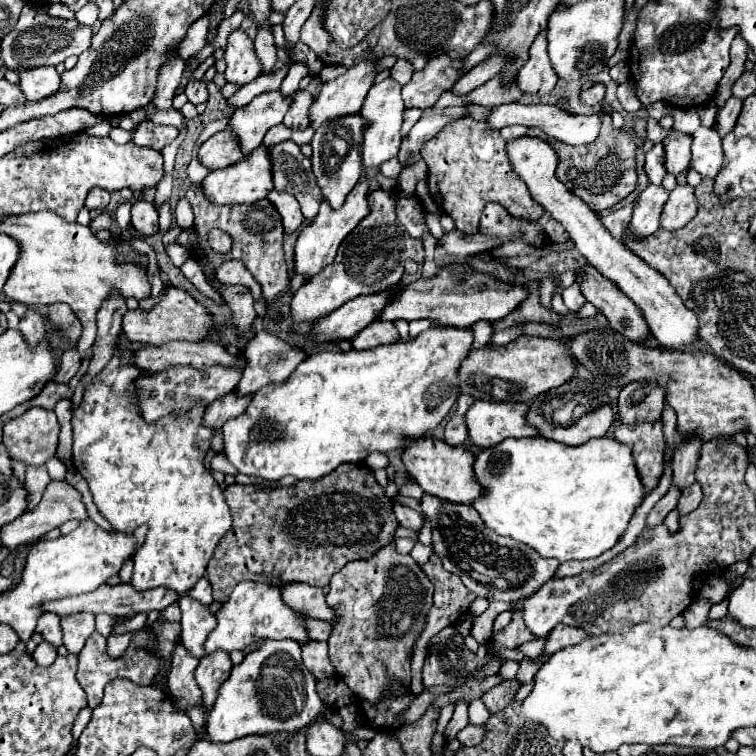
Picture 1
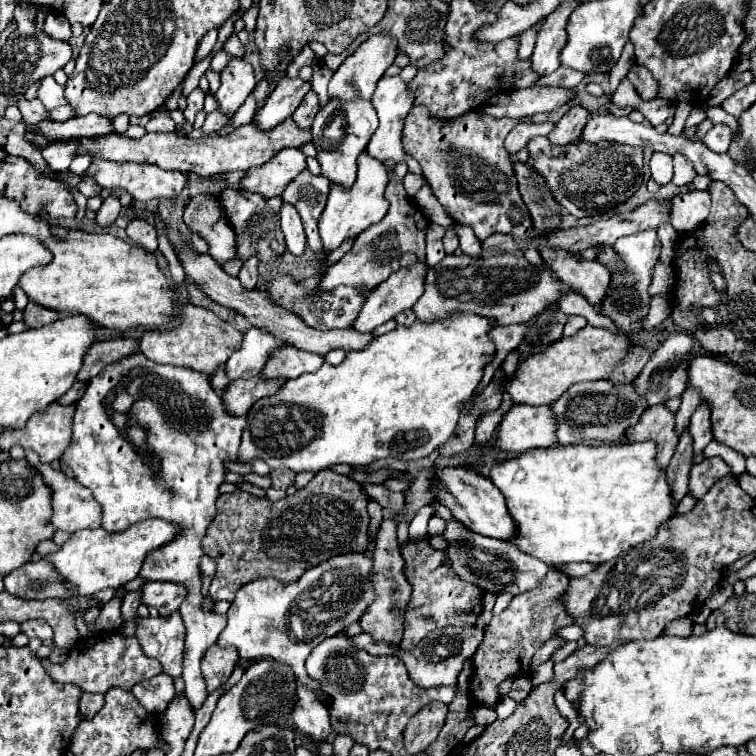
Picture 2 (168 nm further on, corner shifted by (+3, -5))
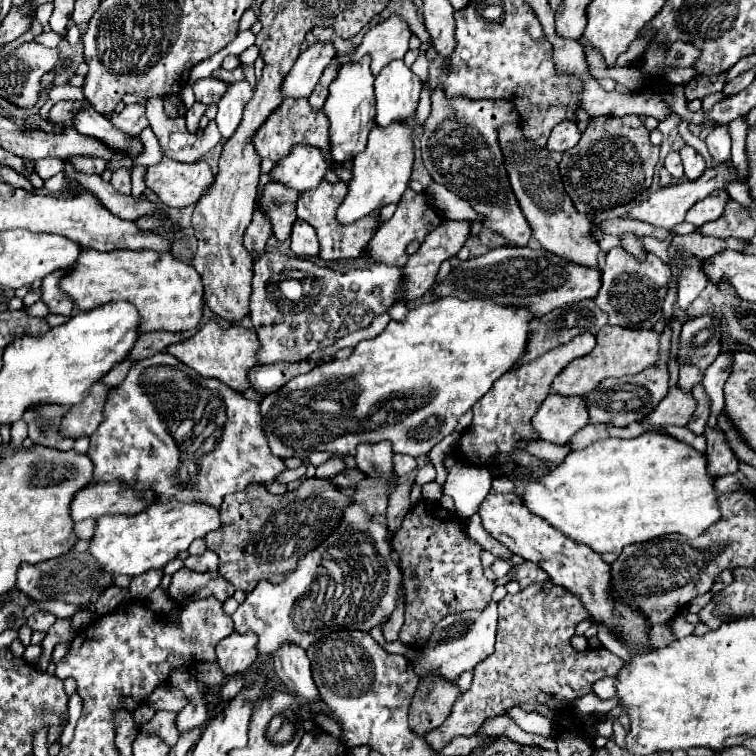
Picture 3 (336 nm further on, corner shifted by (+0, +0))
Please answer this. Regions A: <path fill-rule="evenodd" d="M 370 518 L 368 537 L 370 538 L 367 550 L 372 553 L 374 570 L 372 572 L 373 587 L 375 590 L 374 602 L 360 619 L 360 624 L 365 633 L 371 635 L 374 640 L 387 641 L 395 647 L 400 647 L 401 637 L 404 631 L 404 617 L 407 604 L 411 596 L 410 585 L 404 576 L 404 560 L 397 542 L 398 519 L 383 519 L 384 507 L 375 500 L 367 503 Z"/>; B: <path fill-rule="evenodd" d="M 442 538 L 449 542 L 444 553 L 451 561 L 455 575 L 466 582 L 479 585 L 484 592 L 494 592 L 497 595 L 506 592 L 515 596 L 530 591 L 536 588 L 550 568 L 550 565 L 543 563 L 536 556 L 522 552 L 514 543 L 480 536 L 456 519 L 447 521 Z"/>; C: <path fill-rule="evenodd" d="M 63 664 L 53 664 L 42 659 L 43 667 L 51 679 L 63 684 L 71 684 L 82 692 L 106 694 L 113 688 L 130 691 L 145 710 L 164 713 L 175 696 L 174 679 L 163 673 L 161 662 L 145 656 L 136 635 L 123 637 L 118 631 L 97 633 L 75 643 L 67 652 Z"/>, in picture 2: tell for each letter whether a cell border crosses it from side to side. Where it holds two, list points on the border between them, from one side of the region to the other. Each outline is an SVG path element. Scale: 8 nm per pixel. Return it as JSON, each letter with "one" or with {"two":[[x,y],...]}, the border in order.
{"A":{"two":[[384,519],[380,523],[375,535],[376,544],[372,552]]},"B":"one","C":{"two":[[162,673],[142,679],[129,690]]}}

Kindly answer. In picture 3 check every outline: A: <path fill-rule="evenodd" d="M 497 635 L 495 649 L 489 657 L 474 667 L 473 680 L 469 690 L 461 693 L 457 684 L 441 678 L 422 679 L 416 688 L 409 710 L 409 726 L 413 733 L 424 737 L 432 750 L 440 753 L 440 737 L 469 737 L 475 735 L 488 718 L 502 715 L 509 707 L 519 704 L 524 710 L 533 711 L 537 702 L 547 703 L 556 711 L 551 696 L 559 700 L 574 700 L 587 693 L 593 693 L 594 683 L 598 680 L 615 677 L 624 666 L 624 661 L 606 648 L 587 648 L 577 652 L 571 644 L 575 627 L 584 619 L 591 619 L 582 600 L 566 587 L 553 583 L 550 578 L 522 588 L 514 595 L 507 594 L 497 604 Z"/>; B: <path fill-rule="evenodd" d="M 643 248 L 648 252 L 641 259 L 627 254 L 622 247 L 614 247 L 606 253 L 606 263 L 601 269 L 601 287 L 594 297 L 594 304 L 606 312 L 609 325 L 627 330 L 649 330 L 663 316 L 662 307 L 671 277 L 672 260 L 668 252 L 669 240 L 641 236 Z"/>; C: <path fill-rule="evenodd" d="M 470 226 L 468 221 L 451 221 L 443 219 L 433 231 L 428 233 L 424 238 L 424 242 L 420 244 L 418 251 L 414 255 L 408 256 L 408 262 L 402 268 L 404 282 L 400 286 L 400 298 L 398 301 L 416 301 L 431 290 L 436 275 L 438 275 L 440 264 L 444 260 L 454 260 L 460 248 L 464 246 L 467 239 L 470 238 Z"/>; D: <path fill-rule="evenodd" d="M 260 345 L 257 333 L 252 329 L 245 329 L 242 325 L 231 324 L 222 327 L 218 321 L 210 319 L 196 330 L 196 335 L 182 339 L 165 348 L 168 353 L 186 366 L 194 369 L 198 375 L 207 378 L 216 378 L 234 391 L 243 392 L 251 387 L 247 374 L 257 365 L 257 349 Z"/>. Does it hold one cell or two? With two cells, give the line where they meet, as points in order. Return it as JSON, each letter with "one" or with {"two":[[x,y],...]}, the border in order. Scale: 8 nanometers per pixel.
{"A":{"two":[[461,693],[455,699],[447,717],[437,727],[423,736]]},"B":{"two":[[648,253],[650,251],[653,252],[671,267]]},"C":"one","D":"one"}

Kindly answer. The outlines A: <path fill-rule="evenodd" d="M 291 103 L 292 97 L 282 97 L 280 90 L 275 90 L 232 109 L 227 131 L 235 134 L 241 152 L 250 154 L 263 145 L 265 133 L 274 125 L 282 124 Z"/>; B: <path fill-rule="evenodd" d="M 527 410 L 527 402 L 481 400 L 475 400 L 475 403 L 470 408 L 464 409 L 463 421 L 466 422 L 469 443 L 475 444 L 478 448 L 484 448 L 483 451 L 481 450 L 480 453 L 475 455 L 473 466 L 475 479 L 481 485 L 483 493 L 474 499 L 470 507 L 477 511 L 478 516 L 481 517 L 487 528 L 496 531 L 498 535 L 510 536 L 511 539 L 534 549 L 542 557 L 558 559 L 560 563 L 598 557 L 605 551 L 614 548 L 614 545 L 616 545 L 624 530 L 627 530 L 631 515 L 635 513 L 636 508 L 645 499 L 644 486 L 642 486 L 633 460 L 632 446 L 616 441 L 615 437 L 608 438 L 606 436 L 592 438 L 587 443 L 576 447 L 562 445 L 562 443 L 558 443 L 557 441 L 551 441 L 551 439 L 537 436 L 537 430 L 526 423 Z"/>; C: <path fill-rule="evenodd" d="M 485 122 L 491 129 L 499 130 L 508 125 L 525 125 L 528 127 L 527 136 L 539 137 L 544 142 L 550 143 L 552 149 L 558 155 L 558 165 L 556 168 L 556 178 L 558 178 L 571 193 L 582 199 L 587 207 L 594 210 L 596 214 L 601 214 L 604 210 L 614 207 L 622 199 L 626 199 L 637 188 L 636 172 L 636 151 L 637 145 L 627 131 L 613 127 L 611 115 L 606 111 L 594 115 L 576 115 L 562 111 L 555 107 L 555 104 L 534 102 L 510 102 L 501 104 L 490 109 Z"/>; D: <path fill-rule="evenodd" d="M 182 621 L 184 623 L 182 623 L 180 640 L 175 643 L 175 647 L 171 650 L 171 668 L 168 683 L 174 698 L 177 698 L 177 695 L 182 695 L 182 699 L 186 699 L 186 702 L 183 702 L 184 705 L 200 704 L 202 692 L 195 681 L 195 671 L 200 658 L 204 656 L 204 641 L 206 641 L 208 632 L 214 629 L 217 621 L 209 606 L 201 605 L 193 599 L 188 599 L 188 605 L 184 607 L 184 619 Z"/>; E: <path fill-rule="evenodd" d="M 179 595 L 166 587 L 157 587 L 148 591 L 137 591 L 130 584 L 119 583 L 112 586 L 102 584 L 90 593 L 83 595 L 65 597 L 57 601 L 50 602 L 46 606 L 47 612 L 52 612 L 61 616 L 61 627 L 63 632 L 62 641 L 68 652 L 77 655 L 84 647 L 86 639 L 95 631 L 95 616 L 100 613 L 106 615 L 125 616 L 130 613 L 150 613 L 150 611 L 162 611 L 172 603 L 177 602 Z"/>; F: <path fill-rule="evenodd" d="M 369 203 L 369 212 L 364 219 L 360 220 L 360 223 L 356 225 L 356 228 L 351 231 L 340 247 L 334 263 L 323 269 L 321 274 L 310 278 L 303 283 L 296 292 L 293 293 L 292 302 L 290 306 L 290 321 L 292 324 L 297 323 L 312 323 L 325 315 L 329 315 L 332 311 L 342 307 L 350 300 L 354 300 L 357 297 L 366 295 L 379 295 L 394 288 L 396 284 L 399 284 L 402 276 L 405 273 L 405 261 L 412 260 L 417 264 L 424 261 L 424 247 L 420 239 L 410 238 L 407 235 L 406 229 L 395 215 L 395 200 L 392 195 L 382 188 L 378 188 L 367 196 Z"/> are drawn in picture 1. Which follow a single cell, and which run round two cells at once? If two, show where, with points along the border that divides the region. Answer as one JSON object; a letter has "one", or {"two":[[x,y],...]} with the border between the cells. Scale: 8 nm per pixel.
{"A":"one","B":{"two":[[536,436],[508,437],[484,448]]},"C":{"two":[[598,114],[600,128],[597,137],[588,143],[569,144],[539,127],[529,128]]},"D":{"two":[[181,639],[181,642],[188,650],[199,659]]},"E":{"two":[[61,616],[81,610],[91,612],[94,616]]},"F":"one"}

